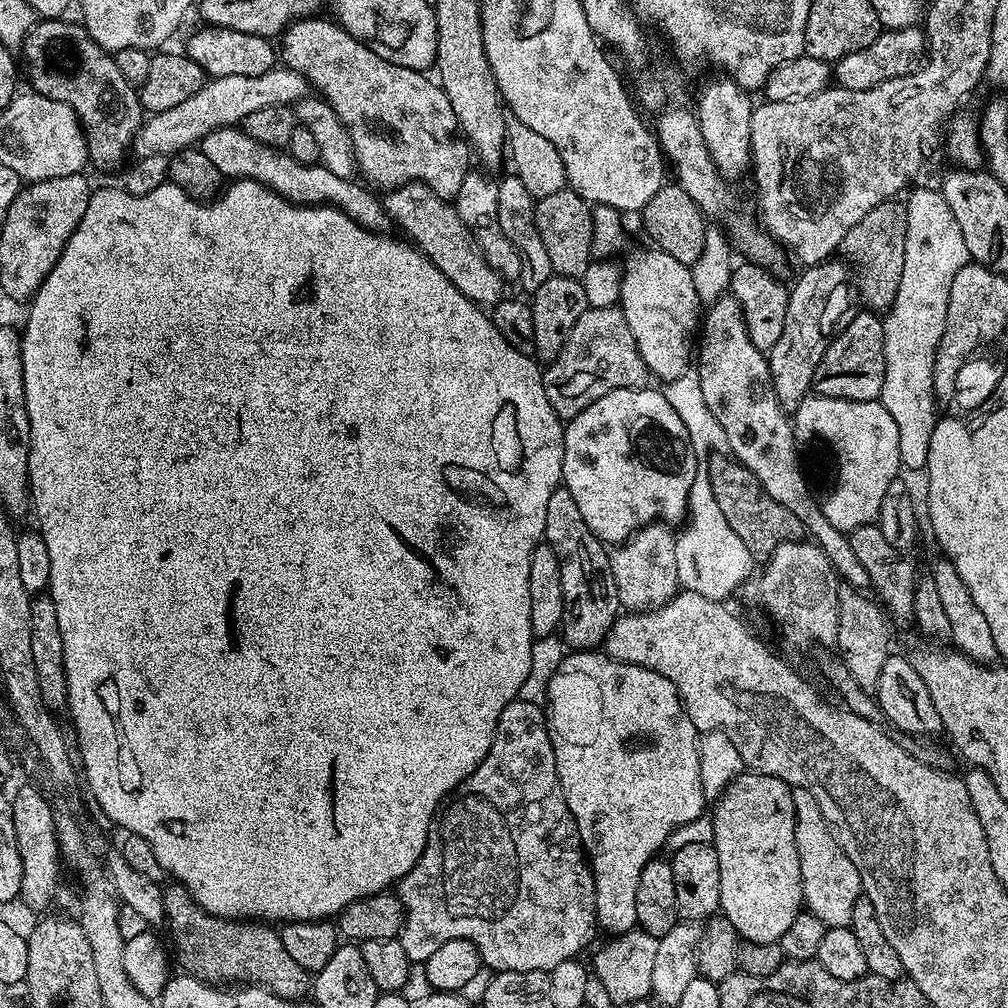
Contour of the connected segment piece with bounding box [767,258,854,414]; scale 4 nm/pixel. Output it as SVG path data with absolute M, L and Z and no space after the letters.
M829 258L821 264L805 267L796 285L791 285L782 338L778 338L772 351L767 353L772 389L784 411L789 414L795 413L798 405L813 391L812 379L818 370L818 362L822 362L822 354L826 354L832 337L849 315L852 298L854 302L852 272L843 263L848 265L843 259Z

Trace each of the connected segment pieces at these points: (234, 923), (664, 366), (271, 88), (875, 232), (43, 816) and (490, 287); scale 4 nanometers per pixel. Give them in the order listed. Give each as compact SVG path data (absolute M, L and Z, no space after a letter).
M172 882L169 885L164 888L164 914L167 923L169 925L172 923L172 944L176 947L177 958L184 963L185 973L205 980L213 986L228 982L224 980L247 982L252 986L266 988L287 1000L298 1000L309 995L310 974L302 966L298 966L294 958L290 958L286 946L282 946L279 931L271 923L257 922L251 918L227 920L224 916L215 916L206 911L201 904L196 904L183 884Z
M657 248L649 249L636 251L627 260L626 266L623 265L618 304L626 316L630 332L634 334L635 344L642 354L643 361L646 362L649 373L653 377L658 376L660 381L668 383L689 373L688 362L700 326L702 305L694 287L691 267L666 254L665 251Z
M287 66L271 68L266 74L258 74L254 78L246 78L242 74L234 74L230 78L212 78L193 94L170 110L153 112L136 131L134 152L137 157L167 156L169 158L187 148L199 145L201 140L219 128L231 128L243 125L250 114L263 110L265 106L295 106L309 95L308 79Z
M891 199L886 203L880 203L870 210L870 213L866 214L866 217L862 218L840 243L838 250L843 257L847 257L850 252L866 252L866 256L870 256L864 264L867 273L861 288L859 285L858 298L859 301L861 298L865 303L863 305L871 311L888 311L897 296L906 254L907 213L907 205L903 201Z
M28 784L22 785L16 793L13 791L10 799L14 810L14 838L18 838L18 854L22 854L22 890L19 899L25 900L32 908L44 908L56 896L62 869L54 804Z
M413 182L403 184L401 188L391 189L383 197L382 203L388 219L397 224L410 236L411 243L415 245L424 256L450 278L466 298L481 306L495 306L505 295L505 281L484 261L484 256L472 237L472 229L467 228L458 218L455 207L449 201L438 198L434 190L425 184Z

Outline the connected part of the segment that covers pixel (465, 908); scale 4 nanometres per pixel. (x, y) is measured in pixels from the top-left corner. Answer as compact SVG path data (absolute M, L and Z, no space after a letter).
M517 698L502 710L502 718L498 718L498 730L494 734L494 742L482 758L480 765L456 787L455 792L447 797L446 803L437 811L434 817L434 827L428 831L428 841L422 850L422 858L418 858L416 865L406 873L395 885L395 895L400 897L405 910L404 927L399 934L402 950L406 950L409 960L423 962L451 940L469 940L478 950L481 965L493 973L513 972L514 970L538 970L551 972L558 962L577 959L580 951L595 938L598 933L596 922L596 880L592 876L592 869L586 859L584 845L580 842L576 820L570 814L570 806L566 806L564 791L558 778L556 769L556 755L554 746L550 742L548 733L548 718L543 707L540 708L532 700Z

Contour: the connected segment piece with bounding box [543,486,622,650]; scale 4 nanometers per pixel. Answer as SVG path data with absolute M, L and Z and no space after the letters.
M561 486L554 490L554 494L550 494L543 539L554 550L560 563L564 599L562 633L565 642L572 650L599 649L612 629L612 623L621 615L622 605L608 561L609 549L604 541L593 534L590 526L586 526L578 505L574 503L574 494L570 494L568 488Z

